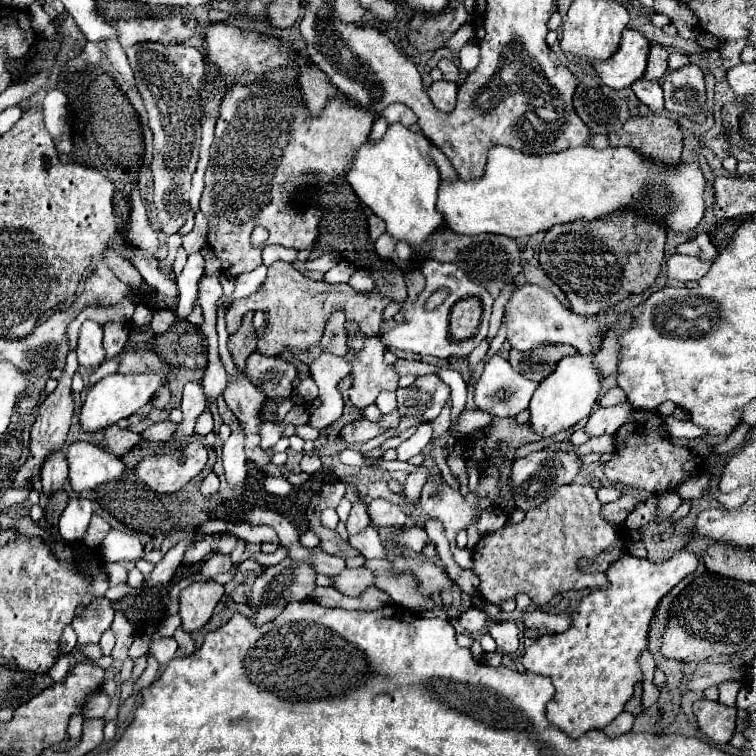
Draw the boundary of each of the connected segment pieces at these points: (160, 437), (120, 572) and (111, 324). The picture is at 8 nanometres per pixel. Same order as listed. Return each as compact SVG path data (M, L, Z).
M164 421L164 423L156 423L156 425L150 425L144 433L142 433L142 437L146 439L146 441L158 441L158 443L166 443L172 435L174 435L174 429L176 429L178 425L176 423L172 423L172 421Z
M106 563L106 573L110 577L110 585L120 585L120 583L126 583L126 569L120 565L120 563Z
M108 321L102 325L102 331L104 331L104 349L106 349L106 361L116 357L126 339L128 339L128 327L124 323L118 323L118 321Z

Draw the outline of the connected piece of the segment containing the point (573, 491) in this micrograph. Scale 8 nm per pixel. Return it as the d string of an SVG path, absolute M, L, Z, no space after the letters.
M562 485L556 489L556 493L544 501L542 505L526 511L524 521L520 523L508 523L506 527L498 529L496 533L488 533L482 535L482 539L478 541L478 545L472 551L474 557L474 567L472 571L478 575L480 579L480 587L478 587L478 595L494 605L500 605L508 599L514 599L518 593L526 593L538 607L544 607L546 603L550 603L556 595L564 593L564 591L578 591L578 589L588 589L588 587L604 587L606 585L606 575L596 571L582 571L580 569L580 561L582 559L598 559L602 551L606 551L608 547L612 547L614 543L624 539L624 525L612 525L610 521L606 521L602 517L602 503L596 497L596 489L592 485Z

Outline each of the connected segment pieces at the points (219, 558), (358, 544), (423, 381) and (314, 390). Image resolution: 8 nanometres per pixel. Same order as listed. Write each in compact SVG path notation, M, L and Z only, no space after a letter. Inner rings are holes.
M212 553L212 557L206 559L204 565L202 565L202 575L214 577L214 575L218 575L218 573L228 573L228 571L232 571L232 567L234 567L234 563L232 563L230 555Z
M368 525L368 527L364 529L364 533L358 533L358 535L350 537L348 541L350 541L350 545L352 545L354 549L358 549L366 559L374 559L374 557L384 559L384 557L388 555L380 533L378 533L372 525Z
M438 375L416 377L412 387L398 389L400 425L394 433L410 429L418 421L430 421L438 417L448 395L450 387Z
M304 379L304 381L300 381L300 385L298 385L298 389L296 389L296 393L292 395L292 401L296 403L296 405L306 405L306 403L310 403L310 401L314 401L318 397L318 387L316 387L316 383L314 383L314 379Z

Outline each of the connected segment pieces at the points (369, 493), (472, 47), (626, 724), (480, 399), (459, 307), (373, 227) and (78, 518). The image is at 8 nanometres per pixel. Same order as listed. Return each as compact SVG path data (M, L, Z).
M376 481L371 483L366 490L366 493L360 493L360 497L362 497L362 501L366 503L366 505L370 504L376 498L384 498L388 499L388 501L392 501L395 505L402 505L403 498L391 492L387 486L386 481Z
M476 43L464 45L464 47L460 49L460 57L458 57L458 61L460 61L460 71L466 73L466 75L470 75L470 73L476 69L478 61L480 61L478 45L476 45Z
M624 711L624 713L620 713L612 723L608 723L608 725L604 727L604 733L606 733L608 737L624 735L624 733L628 733L628 731L632 729L632 723L634 723L634 717Z
M490 353L484 363L482 377L478 379L478 383L474 387L474 403L480 411L486 411L490 415L516 417L520 411L528 409L528 403L532 399L534 389L536 389L534 381L530 381L530 379L522 377L518 371L514 371L506 359L498 357L496 353Z
M466 297L456 301L450 311L450 337L468 339L480 325L480 299Z
M370 215L368 217L368 233L370 233L370 239L376 241L384 231L386 231L384 221L380 217L376 217L376 215Z
M70 497L58 523L62 539L68 543L80 541L86 533L90 517L92 517L92 503L84 497Z

